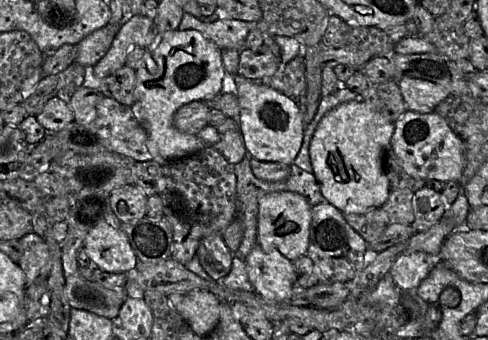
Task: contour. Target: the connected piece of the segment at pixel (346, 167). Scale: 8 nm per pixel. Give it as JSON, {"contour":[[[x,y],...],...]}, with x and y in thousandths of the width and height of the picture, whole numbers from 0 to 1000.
{"contour":[[[742,291],[701,303],[664,338],[635,418],[635,471],[664,588],[703,629],[783,609],[801,547],[787,491],[807,365]]]}

